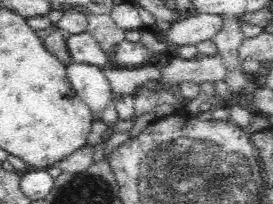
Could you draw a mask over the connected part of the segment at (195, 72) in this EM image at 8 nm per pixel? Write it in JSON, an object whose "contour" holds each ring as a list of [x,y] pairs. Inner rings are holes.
{"contour":[[[218,54],[214,57],[203,56],[196,59],[181,59],[174,57],[167,66],[162,67],[163,78],[154,81],[154,86],[158,87],[162,80],[170,82],[177,88],[180,82],[190,81],[198,84],[212,82],[216,83],[223,79],[226,73],[230,73],[226,62]]]}

